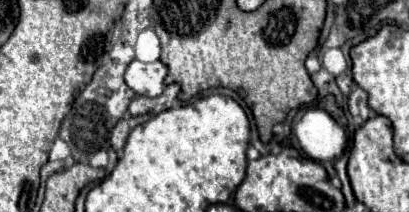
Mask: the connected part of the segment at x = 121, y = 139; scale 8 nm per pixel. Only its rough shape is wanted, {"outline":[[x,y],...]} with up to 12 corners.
{"outline":[[126,120],[114,126],[110,136],[116,152],[124,148],[130,126]]}

